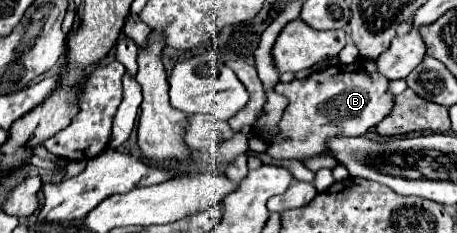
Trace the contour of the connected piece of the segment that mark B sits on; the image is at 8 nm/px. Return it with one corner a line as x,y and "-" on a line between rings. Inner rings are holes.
357,58
349,66
327,66
325,70
313,72
303,80
293,80
289,84
275,84
273,90
289,98
289,106
279,120
279,134
271,136
261,132
261,140
267,144
265,154
275,160
297,158
307,160
317,154
327,152
327,140
333,136
363,136
379,120
383,120
393,106
393,96
387,92
387,78
377,74
375,62

